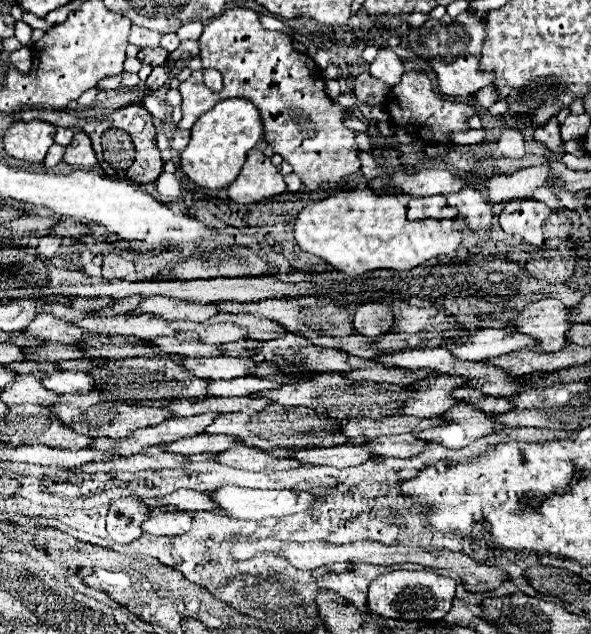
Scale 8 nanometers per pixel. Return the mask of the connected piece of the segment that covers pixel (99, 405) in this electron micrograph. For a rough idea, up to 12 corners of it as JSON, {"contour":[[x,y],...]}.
{"contour":[[65,394],[47,406],[89,438],[125,438],[171,414],[161,406]]}

